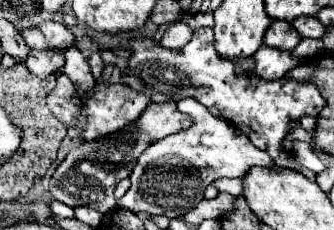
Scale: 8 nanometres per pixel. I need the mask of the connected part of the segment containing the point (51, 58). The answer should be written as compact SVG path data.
M29 49L25 65L37 77L47 77L53 71L61 71L63 53L59 49Z

